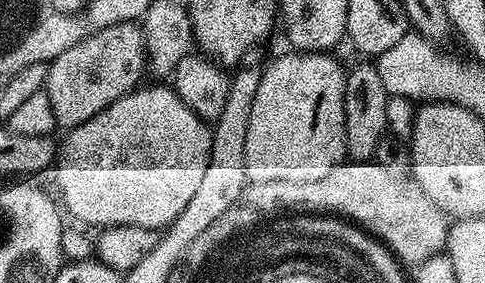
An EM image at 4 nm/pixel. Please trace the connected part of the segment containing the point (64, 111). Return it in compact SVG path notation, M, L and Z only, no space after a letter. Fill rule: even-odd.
M132 21L103 27L103 31L95 31L83 43L63 51L59 59L48 62L48 67L43 91L51 99L51 111L55 111L62 130L74 129L142 84L141 76L147 73L144 32L140 24Z

